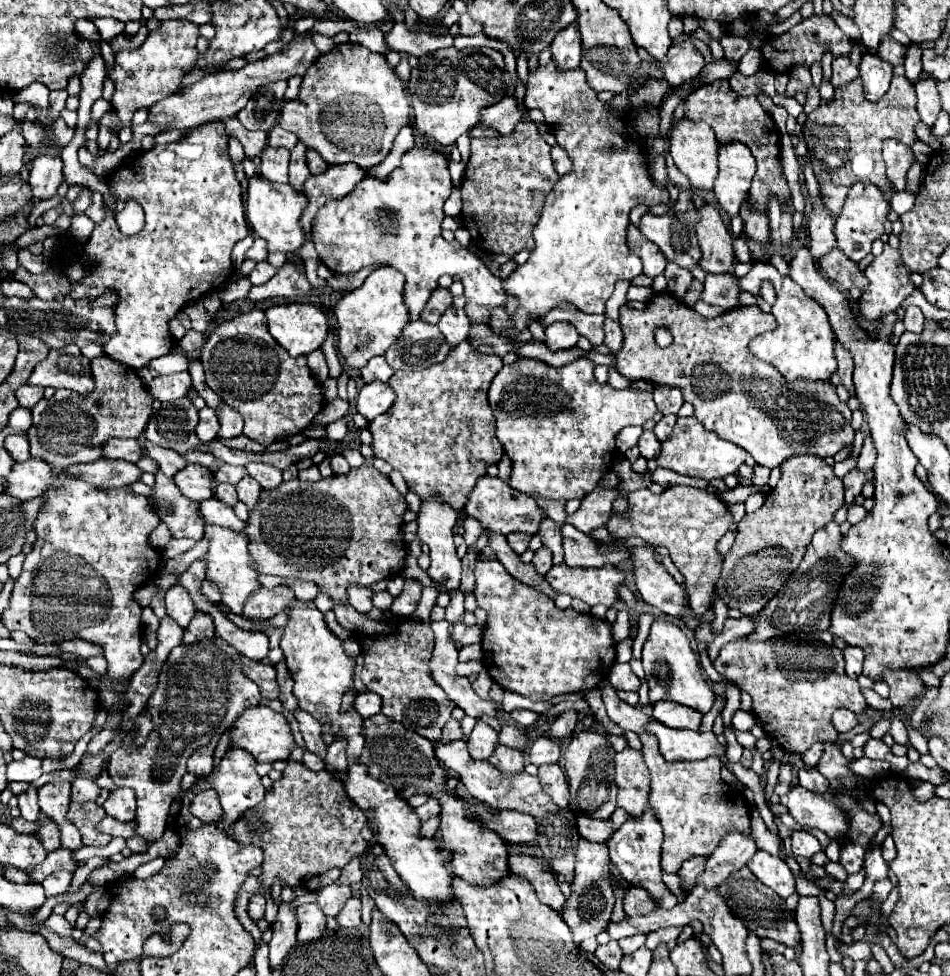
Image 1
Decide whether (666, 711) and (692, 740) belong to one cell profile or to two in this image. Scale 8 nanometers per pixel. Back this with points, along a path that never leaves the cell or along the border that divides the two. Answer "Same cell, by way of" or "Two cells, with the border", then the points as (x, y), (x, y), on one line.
Two cells, with the border (654, 721), (661, 722), (661, 724), (665, 724), (665, 726), (669, 726), (669, 728), (699, 731)

